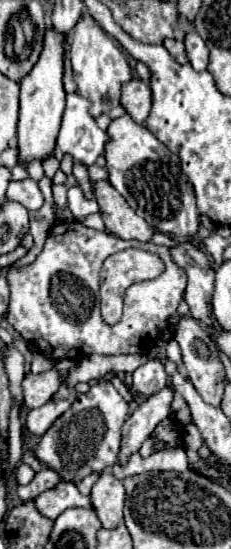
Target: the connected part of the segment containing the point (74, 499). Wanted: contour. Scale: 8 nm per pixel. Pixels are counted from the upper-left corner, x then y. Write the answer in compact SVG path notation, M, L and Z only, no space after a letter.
M60 482L56 488L42 492L38 498L34 498L36 508L50 520L56 520L62 512L66 512L68 508L90 508L92 500L90 496L80 494L80 490L76 488L76 484L72 482Z

